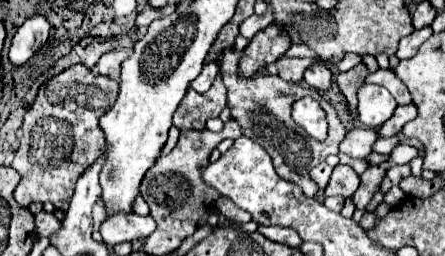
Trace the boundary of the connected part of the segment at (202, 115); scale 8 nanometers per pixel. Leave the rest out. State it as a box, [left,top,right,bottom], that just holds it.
[174,76,226,130]

